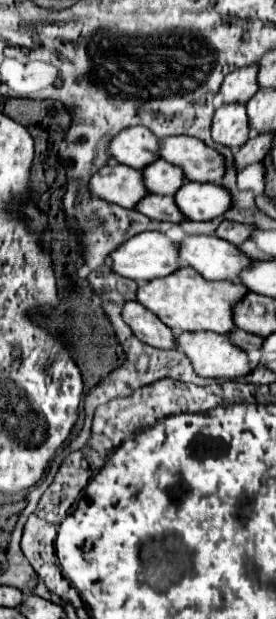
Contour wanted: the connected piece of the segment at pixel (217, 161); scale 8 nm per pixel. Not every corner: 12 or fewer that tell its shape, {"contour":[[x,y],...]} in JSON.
{"contour":[[166,137],[160,157],[186,179],[220,183],[224,157],[196,137]]}

